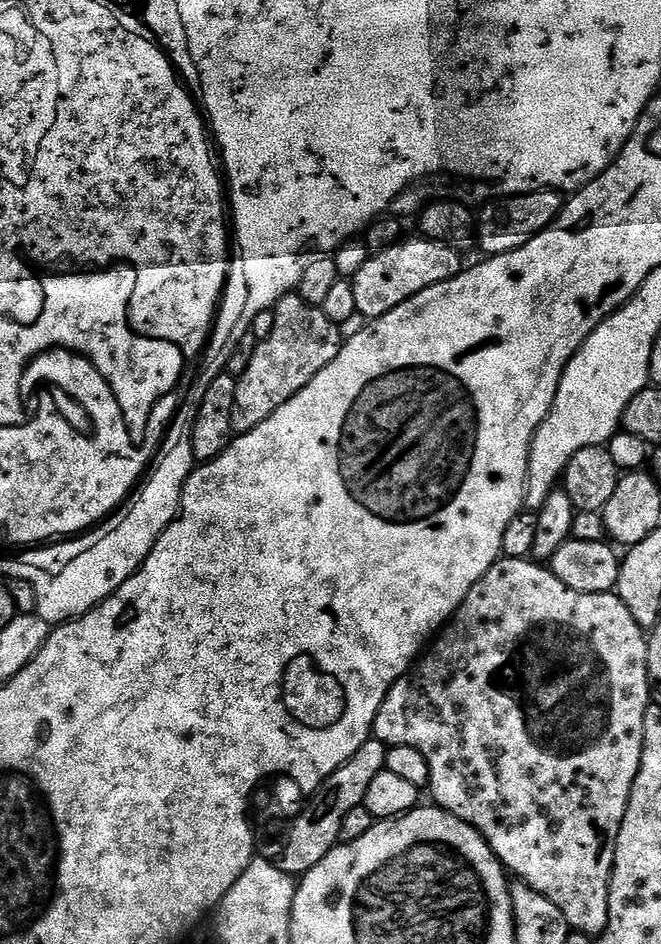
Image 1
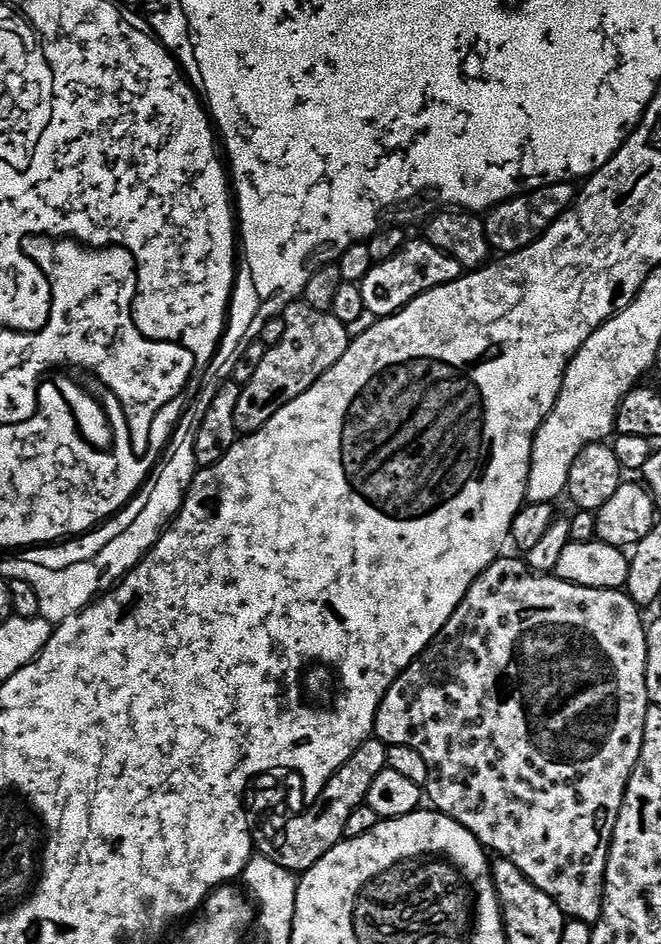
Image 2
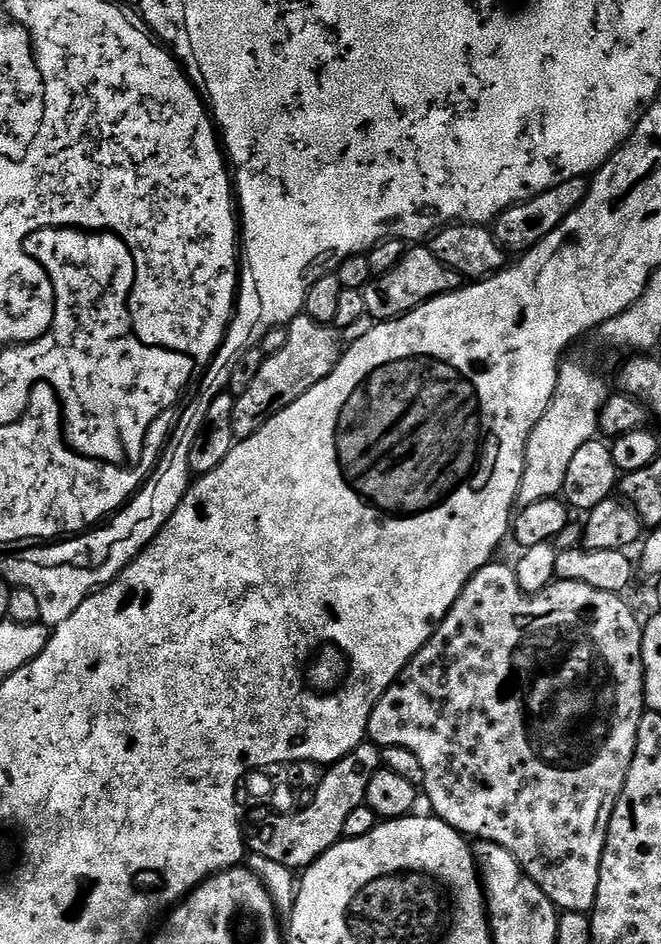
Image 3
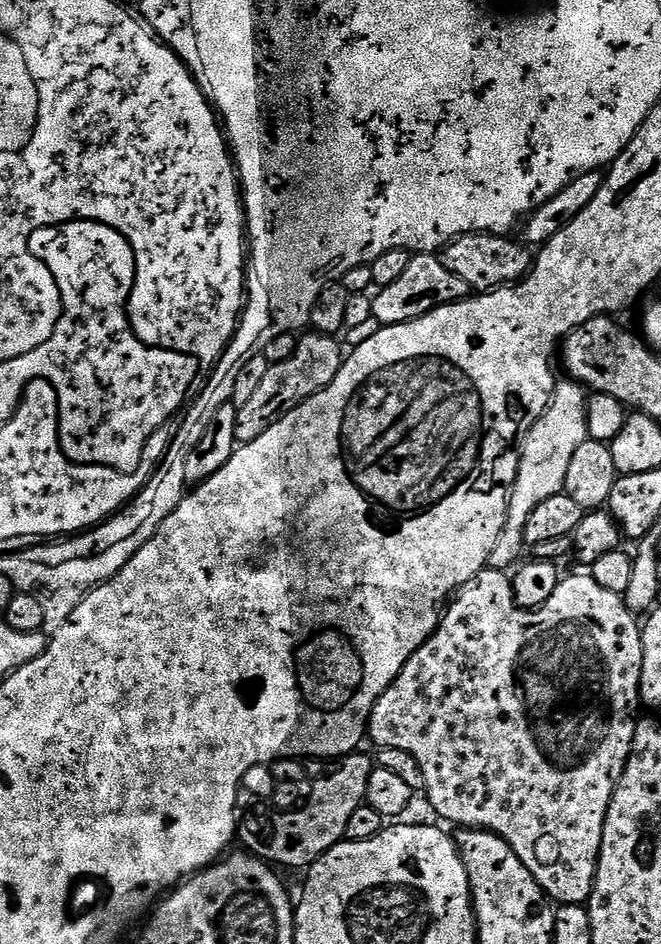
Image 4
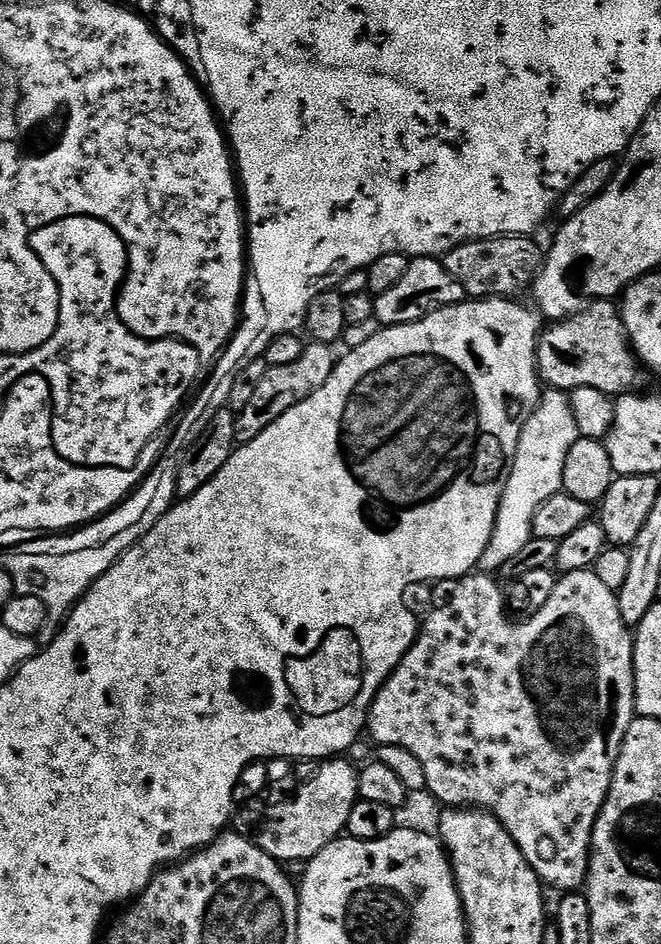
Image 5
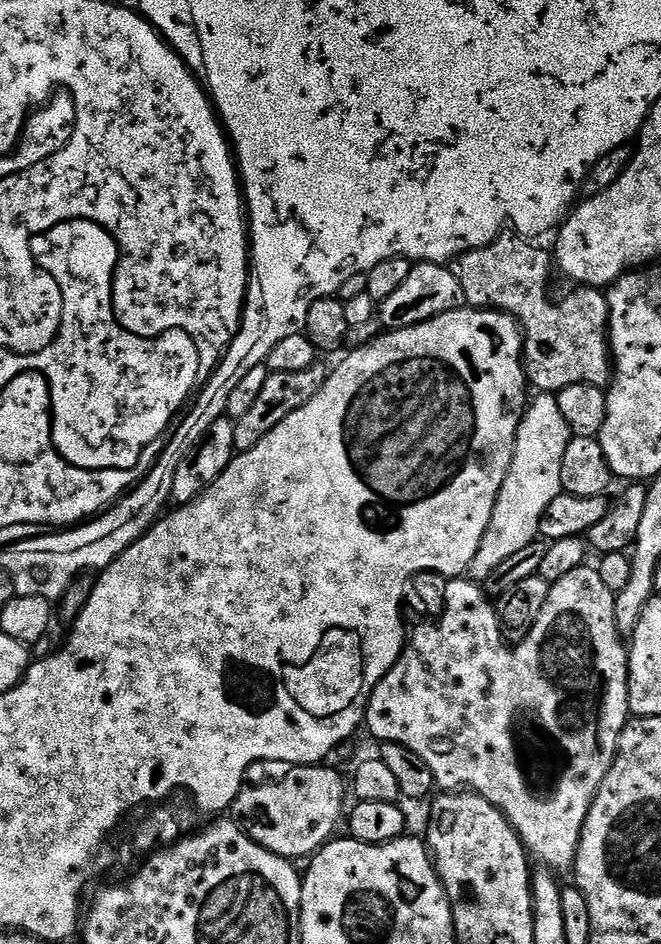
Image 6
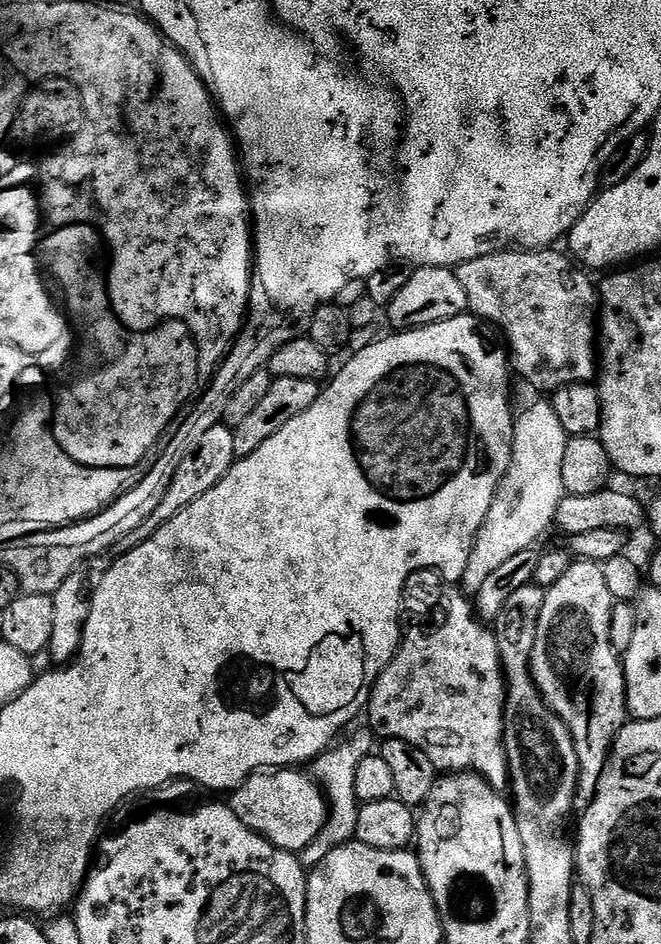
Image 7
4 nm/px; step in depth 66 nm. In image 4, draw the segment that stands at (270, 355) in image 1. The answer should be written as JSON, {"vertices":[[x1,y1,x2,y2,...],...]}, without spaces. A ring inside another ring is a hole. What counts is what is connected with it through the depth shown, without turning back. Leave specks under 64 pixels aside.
{"vertices":[[315,330,309,333,309,336,301,335,297,339,294,354,290,354,286,362,268,365,266,375,257,386,254,395,246,401,246,406,237,408,234,422,237,445,254,442,258,434,266,434,266,430,270,430,270,426,274,426,274,422,281,420,287,412,293,412,304,401,326,390,326,386,334,382,346,359,345,353,340,353,339,339,336,336,323,336]]}

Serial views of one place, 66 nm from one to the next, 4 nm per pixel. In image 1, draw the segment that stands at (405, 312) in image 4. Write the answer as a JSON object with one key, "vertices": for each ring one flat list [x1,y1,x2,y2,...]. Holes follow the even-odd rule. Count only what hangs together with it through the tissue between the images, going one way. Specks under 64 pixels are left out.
{"vertices":[[401,238,394,246,381,252,369,255,366,266,351,277,354,286,354,298,358,301,357,313,369,321,390,314,402,302,414,298,414,294,422,294,430,286,438,286,438,282,452,280,462,271,461,253,451,244,443,244,440,240]]}

